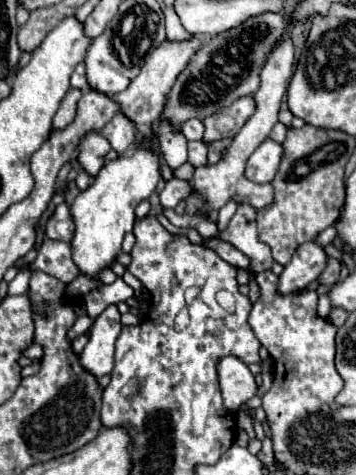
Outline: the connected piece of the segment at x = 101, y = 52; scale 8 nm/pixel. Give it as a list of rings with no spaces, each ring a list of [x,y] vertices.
[[[109,23],[107,29],[91,41],[87,55],[85,55],[85,67],[87,67],[87,83],[91,89],[105,93],[105,95],[115,95],[123,91],[129,83],[131,77],[139,73],[139,67],[127,69],[119,57],[111,49],[111,37],[113,37],[113,27],[117,23]]]

